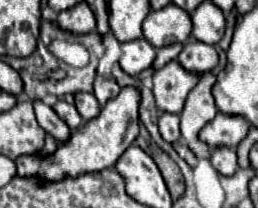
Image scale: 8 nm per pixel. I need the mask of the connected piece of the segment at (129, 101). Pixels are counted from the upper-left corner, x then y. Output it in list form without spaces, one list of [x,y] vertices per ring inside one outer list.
[[[122,87],[118,97],[110,99],[102,107],[102,111],[100,111],[100,115],[96,119],[88,121],[82,129],[78,129],[72,135],[72,141],[68,141],[68,145],[64,145],[64,149],[60,149],[60,145],[58,145],[56,153],[50,155],[50,157],[40,157],[38,153],[18,157],[16,159],[18,175],[20,177],[36,175],[40,179],[60,181],[66,175],[76,177],[76,175],[82,175],[82,173],[102,171],[102,169],[114,167],[116,161],[120,159],[120,155],[138,137],[138,107],[140,107],[140,89],[136,89],[136,87]]]

